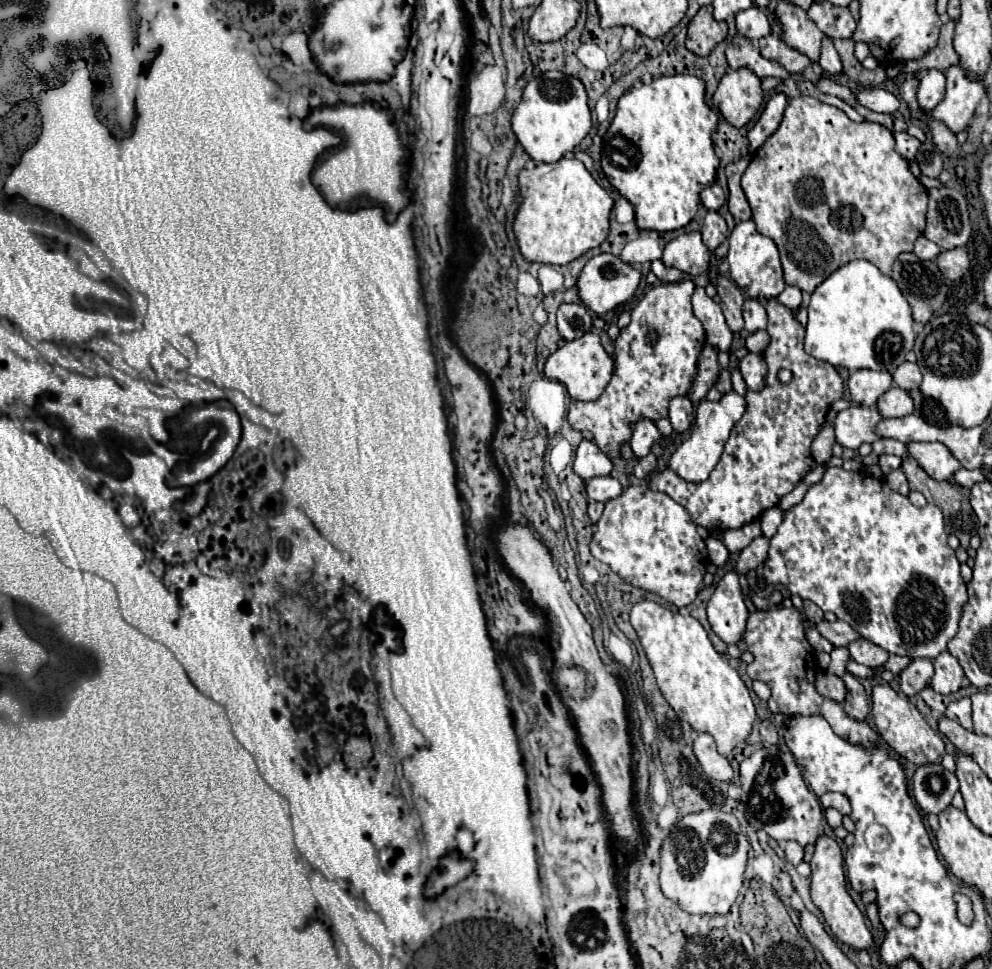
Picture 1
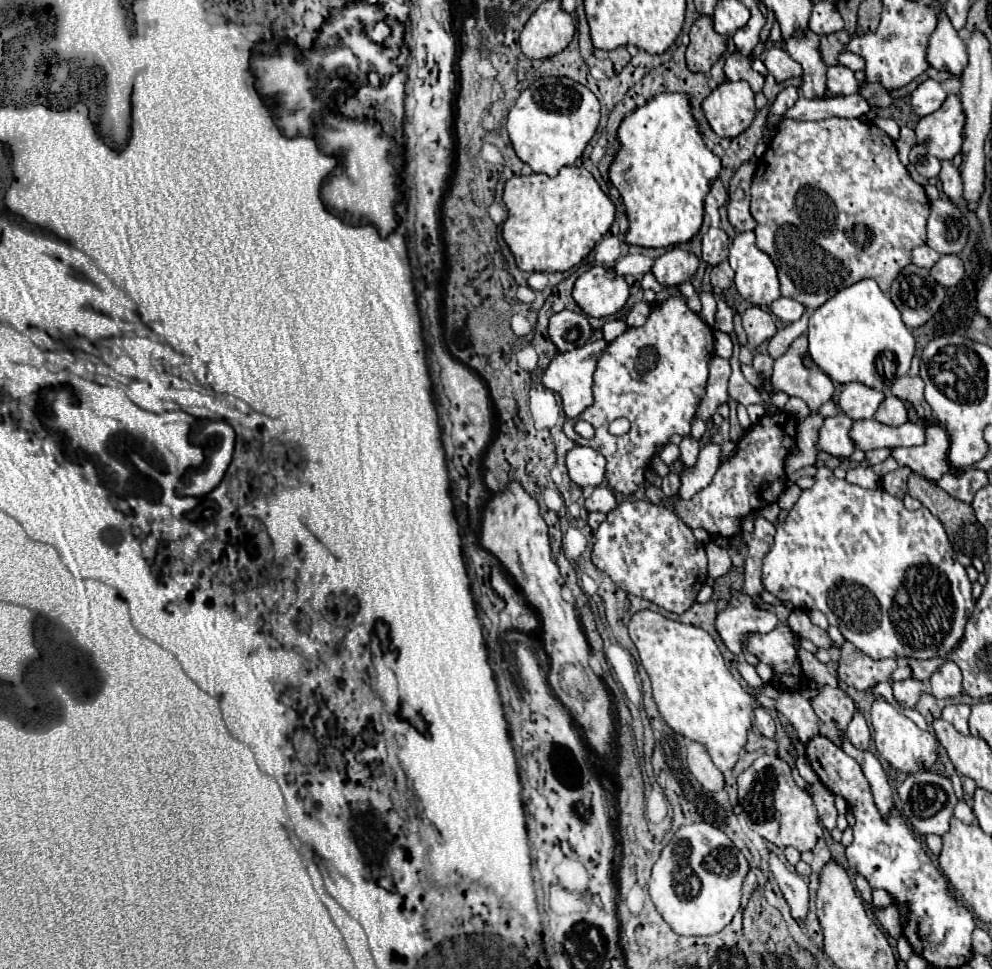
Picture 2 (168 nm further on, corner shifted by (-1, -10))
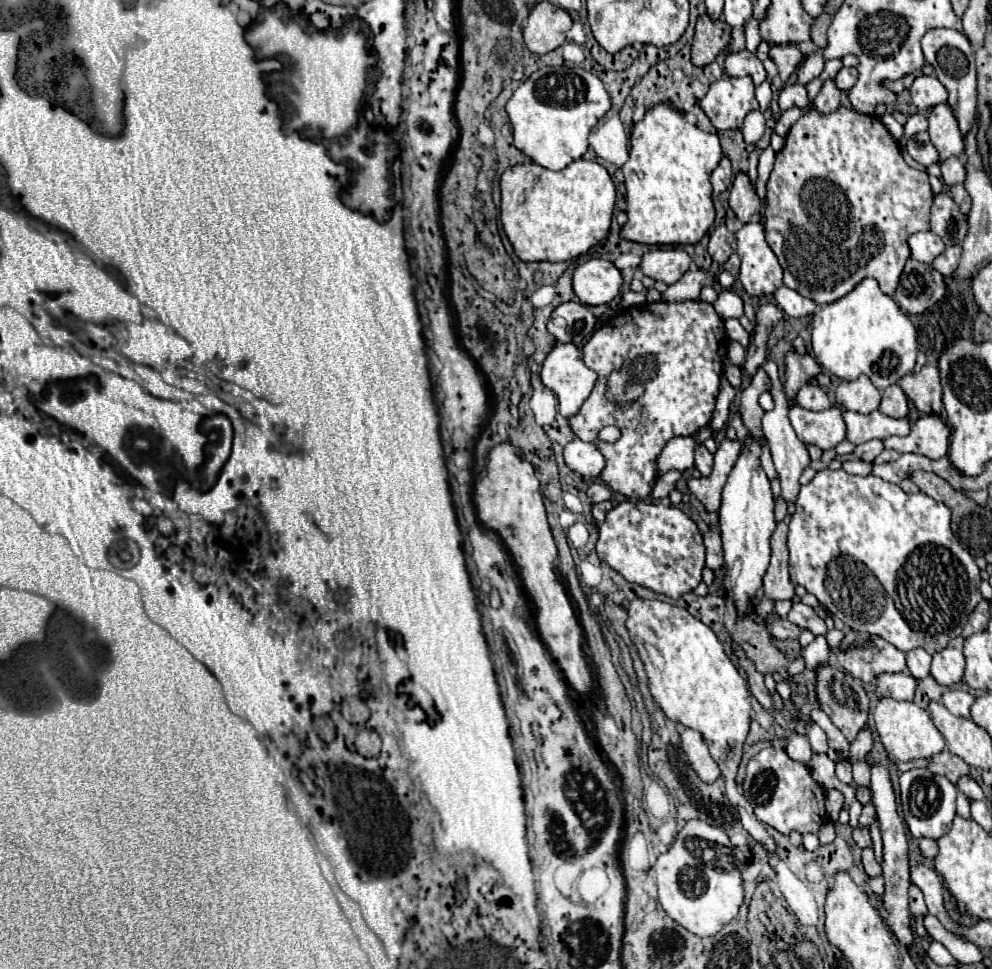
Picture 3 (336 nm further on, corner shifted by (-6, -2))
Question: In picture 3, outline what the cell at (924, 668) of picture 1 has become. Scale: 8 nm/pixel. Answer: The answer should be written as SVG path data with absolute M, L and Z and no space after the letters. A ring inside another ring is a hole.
M882 673L876 677L876 697L892 697L894 701L912 701L916 689L916 679L908 673Z

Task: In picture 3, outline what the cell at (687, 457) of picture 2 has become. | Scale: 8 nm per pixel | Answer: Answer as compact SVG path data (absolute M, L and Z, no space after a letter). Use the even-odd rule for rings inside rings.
M698 445L698 449L696 449L696 469L704 477L708 477L712 473L712 465L714 465L714 455L704 445Z

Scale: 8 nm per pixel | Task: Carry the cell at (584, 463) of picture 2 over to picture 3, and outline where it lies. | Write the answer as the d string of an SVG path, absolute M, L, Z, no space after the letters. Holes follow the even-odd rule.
M574 439L564 447L564 461L568 469L576 471L586 479L596 479L606 465L604 455L598 451L598 447L580 439Z

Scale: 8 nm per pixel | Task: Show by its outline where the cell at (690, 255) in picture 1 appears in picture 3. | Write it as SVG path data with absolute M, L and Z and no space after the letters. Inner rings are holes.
M656 249L642 255L638 269L642 275L654 281L664 281L666 285L676 283L690 269L690 255L680 249Z

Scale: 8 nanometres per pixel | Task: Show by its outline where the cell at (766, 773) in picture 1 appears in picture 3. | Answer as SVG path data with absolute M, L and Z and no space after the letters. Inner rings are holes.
M768 747L752 757L746 767L746 779L742 787L744 797L754 807L754 815L782 835L788 835L790 831L818 833L820 825L826 821L824 789L812 779L808 767L790 759L786 751Z

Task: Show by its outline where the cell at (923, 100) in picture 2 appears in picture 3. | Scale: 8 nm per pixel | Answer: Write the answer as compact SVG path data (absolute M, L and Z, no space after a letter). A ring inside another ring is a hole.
M928 75L916 77L908 91L910 91L912 103L918 109L930 109L930 107L946 101L946 89L942 87L942 83L938 83L938 79L928 77Z

